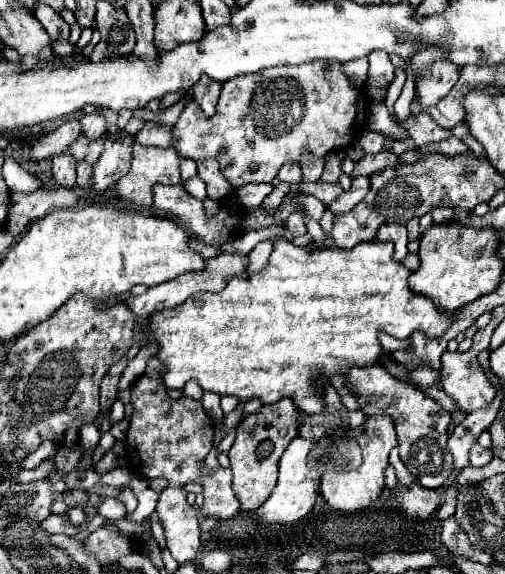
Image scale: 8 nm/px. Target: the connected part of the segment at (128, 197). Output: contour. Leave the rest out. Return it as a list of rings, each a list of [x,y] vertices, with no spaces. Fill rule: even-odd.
[[[137,141],[133,143],[133,161],[131,161],[131,171],[115,185],[115,197],[125,201],[131,209],[149,209],[153,205],[153,185],[163,183],[163,185],[177,185],[181,183],[179,175],[179,155],[173,147],[161,149],[161,147],[143,147]]]

